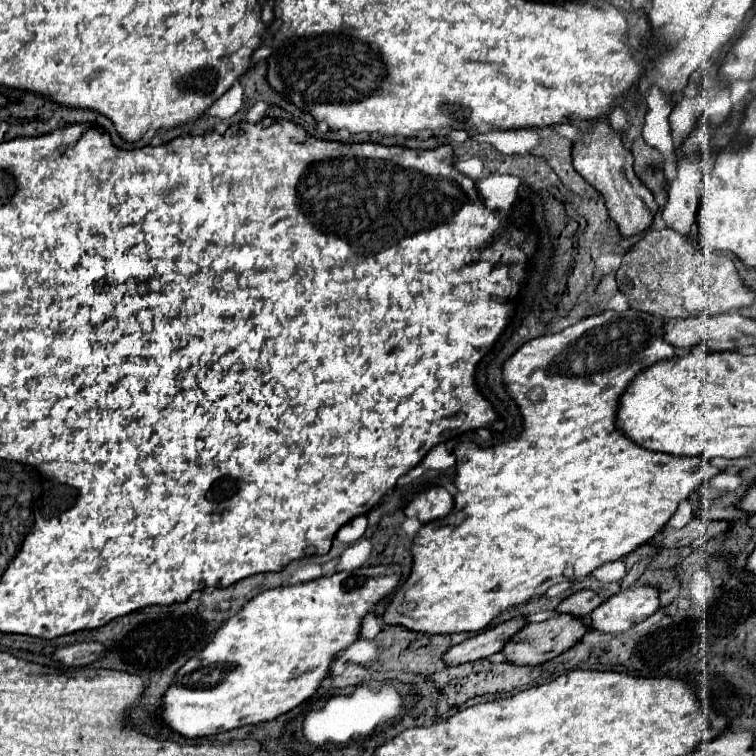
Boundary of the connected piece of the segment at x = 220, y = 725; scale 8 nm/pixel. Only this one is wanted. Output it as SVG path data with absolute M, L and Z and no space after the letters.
M366 566L350 574L338 572L258 594L236 616L222 622L214 638L176 672L160 702L160 722L184 738L202 738L286 714L316 692L328 676L334 656L356 642L362 618L396 588L398 580L398 566Z

